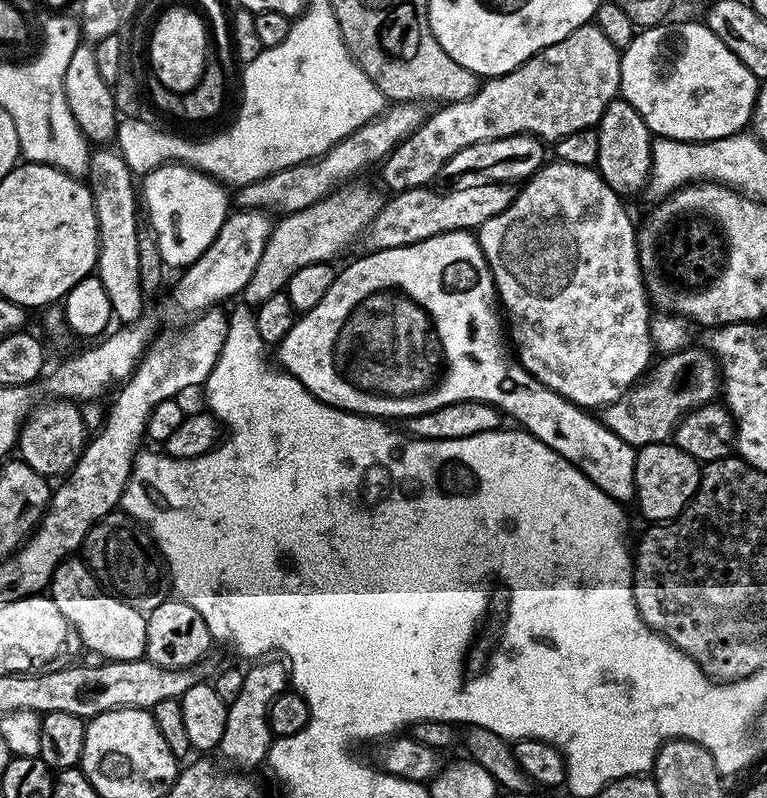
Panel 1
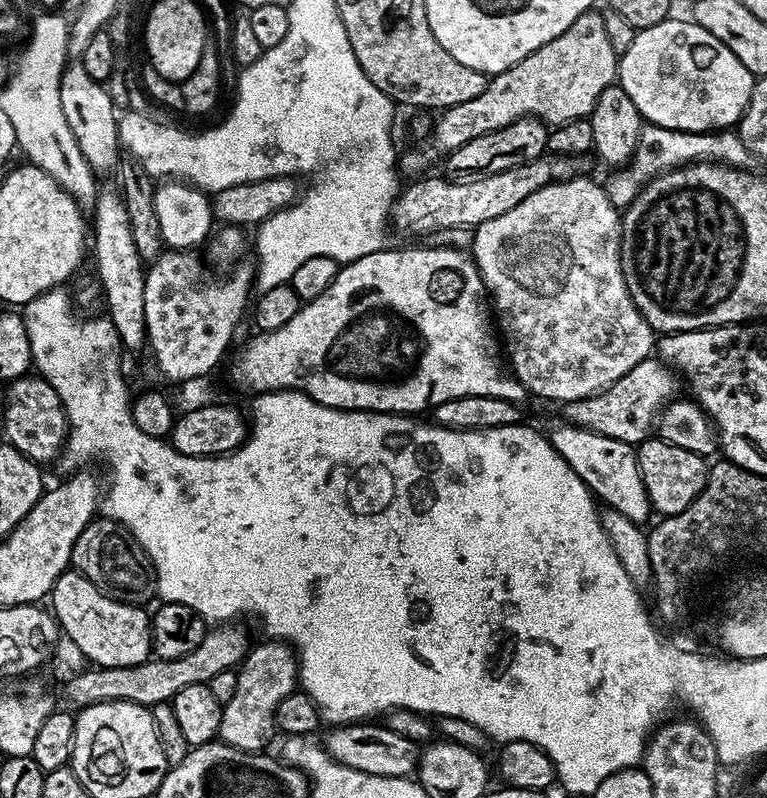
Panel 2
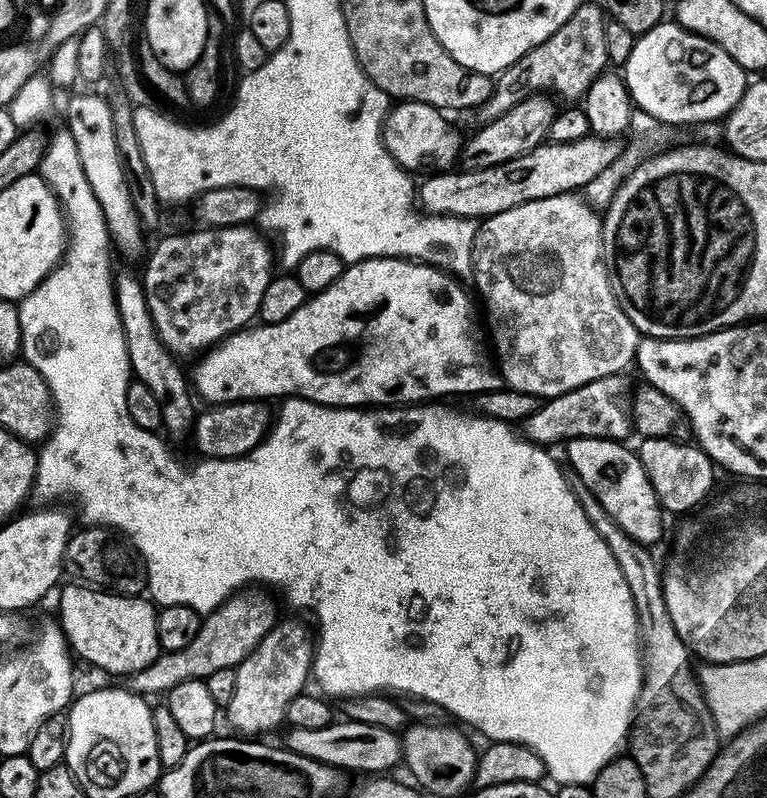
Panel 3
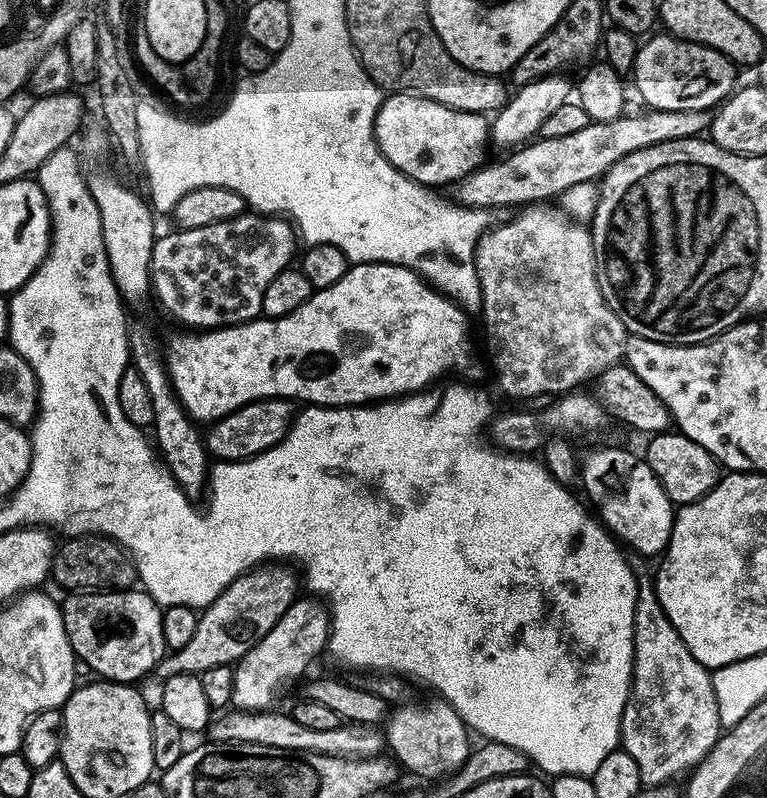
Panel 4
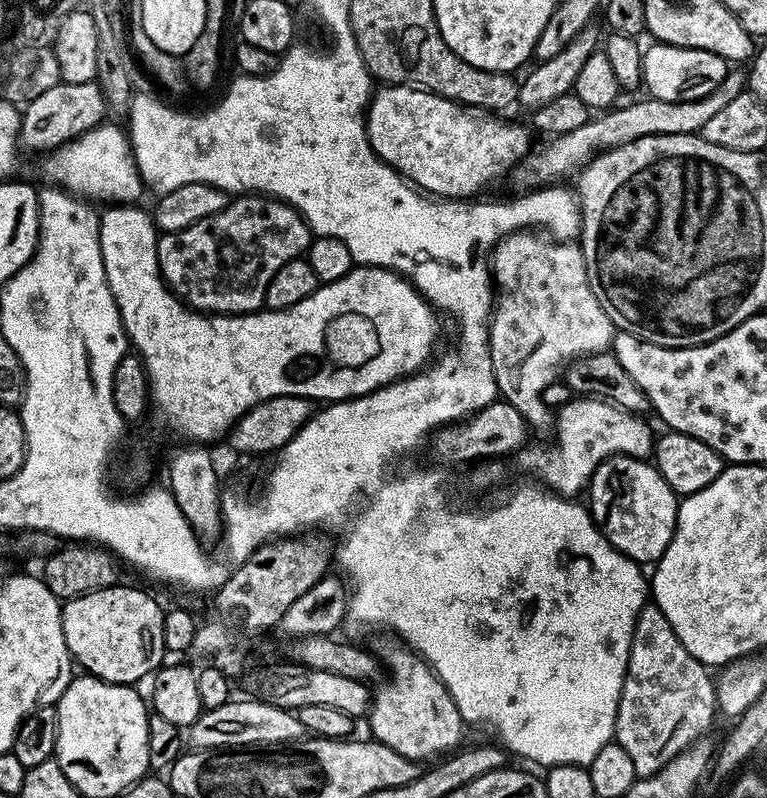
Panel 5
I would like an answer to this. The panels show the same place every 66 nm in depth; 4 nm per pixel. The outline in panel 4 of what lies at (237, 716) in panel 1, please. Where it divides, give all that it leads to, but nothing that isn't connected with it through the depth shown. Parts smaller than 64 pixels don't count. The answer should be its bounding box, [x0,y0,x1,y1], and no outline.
[231,598,330,712]

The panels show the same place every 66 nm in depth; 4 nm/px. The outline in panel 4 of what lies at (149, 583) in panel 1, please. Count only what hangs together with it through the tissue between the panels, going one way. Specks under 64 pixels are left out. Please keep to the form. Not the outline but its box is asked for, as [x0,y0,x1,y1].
[51,536,137,594]

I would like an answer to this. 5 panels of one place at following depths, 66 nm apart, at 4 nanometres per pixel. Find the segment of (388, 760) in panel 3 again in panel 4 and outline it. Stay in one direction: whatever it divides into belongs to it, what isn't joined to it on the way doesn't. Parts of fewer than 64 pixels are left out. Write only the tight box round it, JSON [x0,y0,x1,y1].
[206,711,386,760]

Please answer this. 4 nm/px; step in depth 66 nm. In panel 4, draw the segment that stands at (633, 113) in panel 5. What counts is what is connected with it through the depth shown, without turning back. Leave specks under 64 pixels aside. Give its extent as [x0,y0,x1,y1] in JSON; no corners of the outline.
[450,110,712,210]

